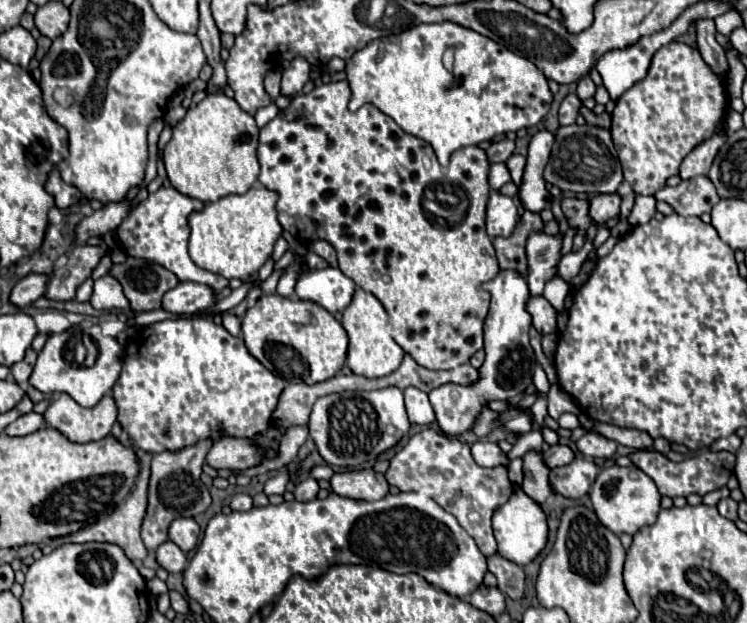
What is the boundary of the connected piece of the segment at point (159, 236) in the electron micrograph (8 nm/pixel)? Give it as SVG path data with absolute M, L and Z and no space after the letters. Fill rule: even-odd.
M161 187L155 193L149 193L149 197L145 201L141 201L135 209L133 215L129 215L129 219L125 219L125 223L121 223L121 227L117 227L117 237L121 241L121 247L127 255L137 257L137 259L147 259L153 261L161 267L165 267L167 271L175 273L179 281L195 281L195 283L209 283L209 287L221 291L229 285L229 281L223 275L211 273L207 269L197 267L187 251L187 243L189 243L189 217L193 213L199 213L205 205L197 199L191 197L183 197L177 189L173 187Z

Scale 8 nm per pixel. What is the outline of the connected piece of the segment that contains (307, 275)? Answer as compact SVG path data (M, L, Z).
M301 265L301 273L295 285L295 295L303 301L313 301L329 313L343 311L353 297L355 283L339 267L309 269Z

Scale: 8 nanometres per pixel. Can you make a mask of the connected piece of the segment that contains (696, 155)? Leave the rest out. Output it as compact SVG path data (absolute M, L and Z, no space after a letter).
M723 123L723 133L715 133L713 137L709 137L707 141L703 141L701 145L697 145L681 163L681 171L679 171L679 177L681 179L691 179L691 177L697 177L697 175L707 175L709 173L709 167L719 151L719 147L725 143L727 135L727 123Z

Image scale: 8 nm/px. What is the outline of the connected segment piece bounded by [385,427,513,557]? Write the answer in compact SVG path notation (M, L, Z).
M427 427L415 433L407 441L407 445L397 451L397 455L391 459L385 477L389 485L399 487L399 491L417 491L433 497L445 511L457 517L459 525L475 539L479 551L485 557L497 553L491 517L501 505L507 503L513 493L511 481L507 477L507 467L479 467L473 461L469 443L457 437L447 437L441 431Z

